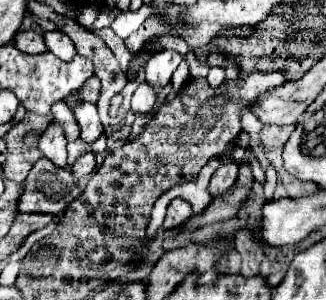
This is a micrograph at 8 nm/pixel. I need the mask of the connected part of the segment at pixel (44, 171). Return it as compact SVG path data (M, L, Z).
M42 158L30 170L24 192L18 200L18 212L38 212L60 216L82 190L78 188L70 168L58 168Z

